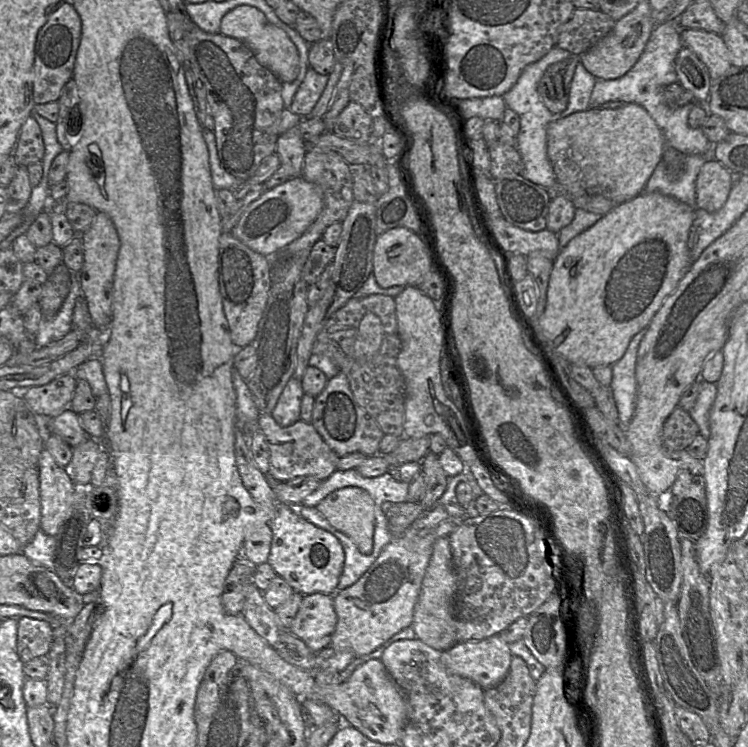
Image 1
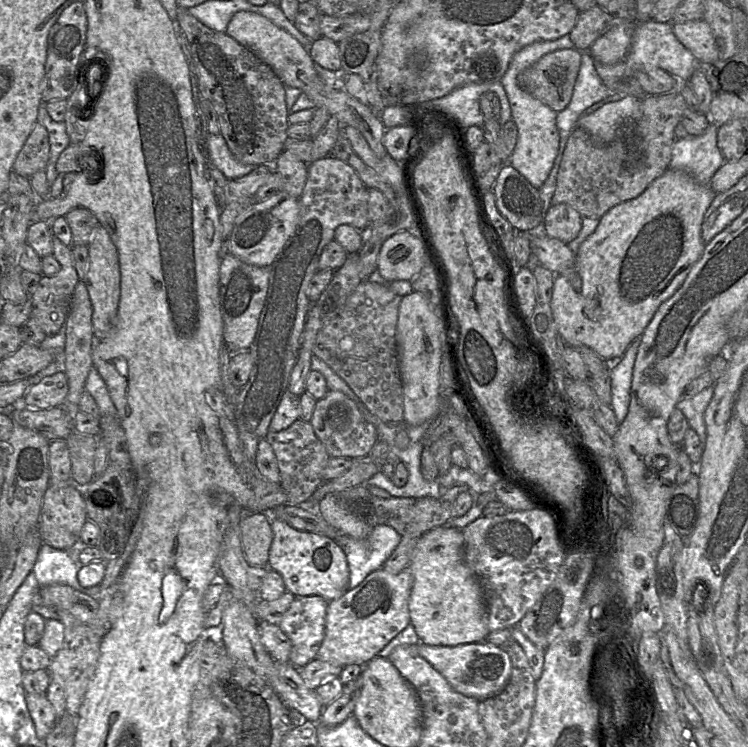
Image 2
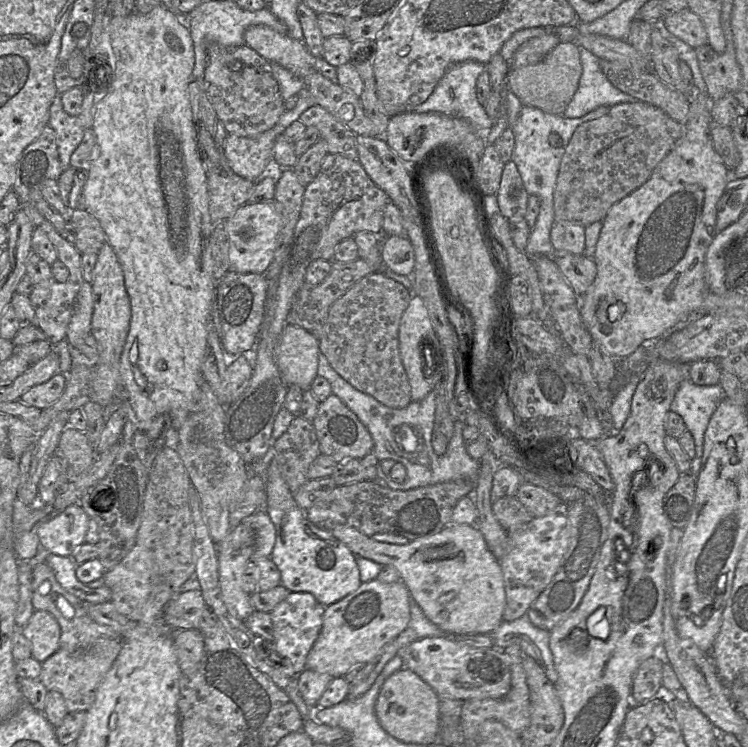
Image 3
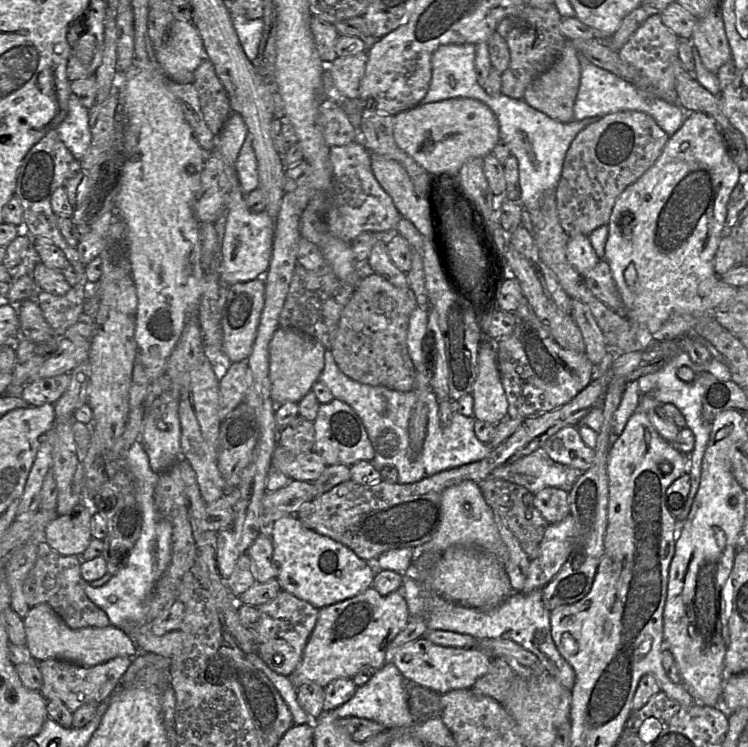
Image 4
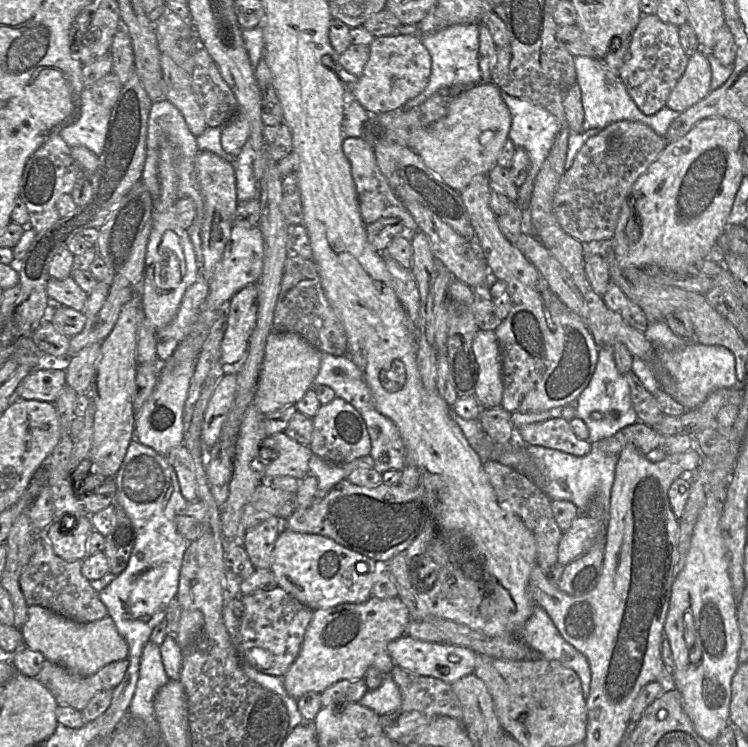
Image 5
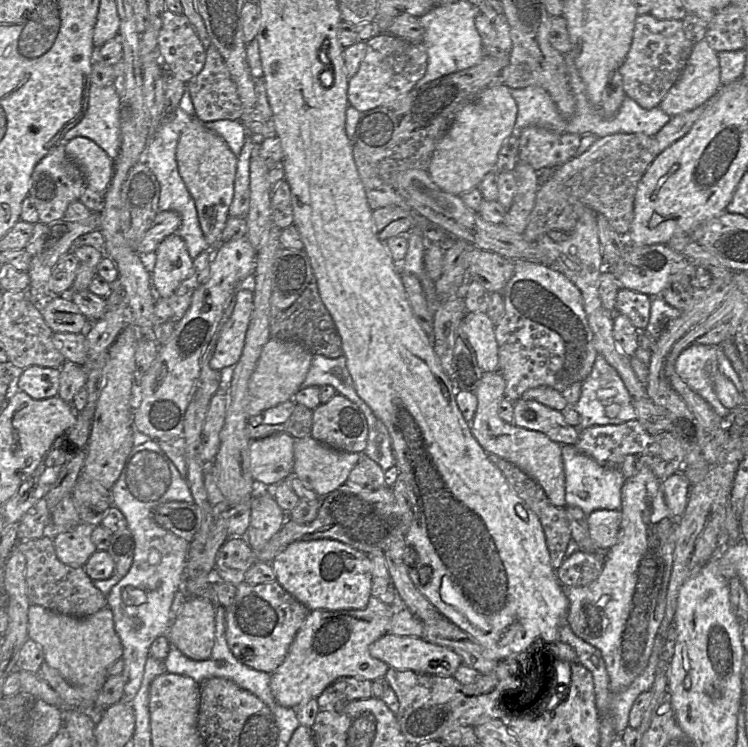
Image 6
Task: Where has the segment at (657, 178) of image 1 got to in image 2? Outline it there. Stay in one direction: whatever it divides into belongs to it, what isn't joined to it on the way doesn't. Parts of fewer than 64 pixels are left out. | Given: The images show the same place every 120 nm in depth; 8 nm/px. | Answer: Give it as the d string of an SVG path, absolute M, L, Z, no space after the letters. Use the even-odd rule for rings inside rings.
M710 122L703 134L699 136L689 135L686 138L676 139L672 145L668 168L685 171L698 183L709 185L712 176L725 161L717 146L717 127L713 122Z

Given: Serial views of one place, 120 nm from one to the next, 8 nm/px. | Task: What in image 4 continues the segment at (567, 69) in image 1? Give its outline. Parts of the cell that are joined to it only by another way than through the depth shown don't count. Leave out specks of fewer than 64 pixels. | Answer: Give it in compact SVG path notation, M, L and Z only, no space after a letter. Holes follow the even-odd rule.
M566 40L557 61L544 73L539 75L525 90L523 100L536 110L550 118L568 123L574 119L574 104L581 79L581 67L578 51L571 40Z

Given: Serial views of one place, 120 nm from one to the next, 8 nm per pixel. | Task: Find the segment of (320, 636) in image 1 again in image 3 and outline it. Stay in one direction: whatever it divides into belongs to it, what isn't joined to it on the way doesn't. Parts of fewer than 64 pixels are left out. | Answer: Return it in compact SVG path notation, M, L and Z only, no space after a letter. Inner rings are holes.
M289 593L269 614L273 625L275 650L281 659L281 670L297 677L305 668L307 656L317 640L323 623L322 606L309 593Z

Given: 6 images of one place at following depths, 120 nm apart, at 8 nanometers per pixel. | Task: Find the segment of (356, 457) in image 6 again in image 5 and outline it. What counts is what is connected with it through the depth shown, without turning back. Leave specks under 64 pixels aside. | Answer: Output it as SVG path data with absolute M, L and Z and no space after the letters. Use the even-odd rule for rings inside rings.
M312 455L309 460L309 475L317 478L319 487L330 490L337 483L346 479L349 474L359 467L373 468L374 462L370 455L357 458L346 464L332 464L317 455Z

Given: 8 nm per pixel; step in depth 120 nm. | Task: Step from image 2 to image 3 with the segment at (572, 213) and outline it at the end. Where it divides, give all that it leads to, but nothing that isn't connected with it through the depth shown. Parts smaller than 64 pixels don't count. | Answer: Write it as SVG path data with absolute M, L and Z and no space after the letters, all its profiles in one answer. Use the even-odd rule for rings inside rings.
M555 220L550 232L553 250L583 255L585 250L585 227L579 223Z

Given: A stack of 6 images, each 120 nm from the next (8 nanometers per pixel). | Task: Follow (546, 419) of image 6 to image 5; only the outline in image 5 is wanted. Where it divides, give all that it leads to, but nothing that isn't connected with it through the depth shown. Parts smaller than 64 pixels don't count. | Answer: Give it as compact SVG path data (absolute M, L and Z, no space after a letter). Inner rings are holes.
M550 418L520 427L516 437L527 445L552 448L575 456L588 454L592 445L573 432L570 421L565 418Z

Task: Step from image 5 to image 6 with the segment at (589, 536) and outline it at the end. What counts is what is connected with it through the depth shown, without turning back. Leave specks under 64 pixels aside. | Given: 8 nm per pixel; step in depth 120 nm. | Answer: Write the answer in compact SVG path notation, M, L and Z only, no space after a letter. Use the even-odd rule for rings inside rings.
M598 509L587 515L589 534L601 549L610 549L618 540L622 514L620 510Z

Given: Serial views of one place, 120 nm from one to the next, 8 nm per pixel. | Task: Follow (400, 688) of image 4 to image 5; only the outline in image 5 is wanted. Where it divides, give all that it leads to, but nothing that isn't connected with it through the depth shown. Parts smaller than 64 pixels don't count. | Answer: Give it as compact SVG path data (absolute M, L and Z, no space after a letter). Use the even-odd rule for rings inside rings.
M385 675L382 684L375 690L368 690L358 703L383 716L399 709L401 702L398 686L390 675Z

